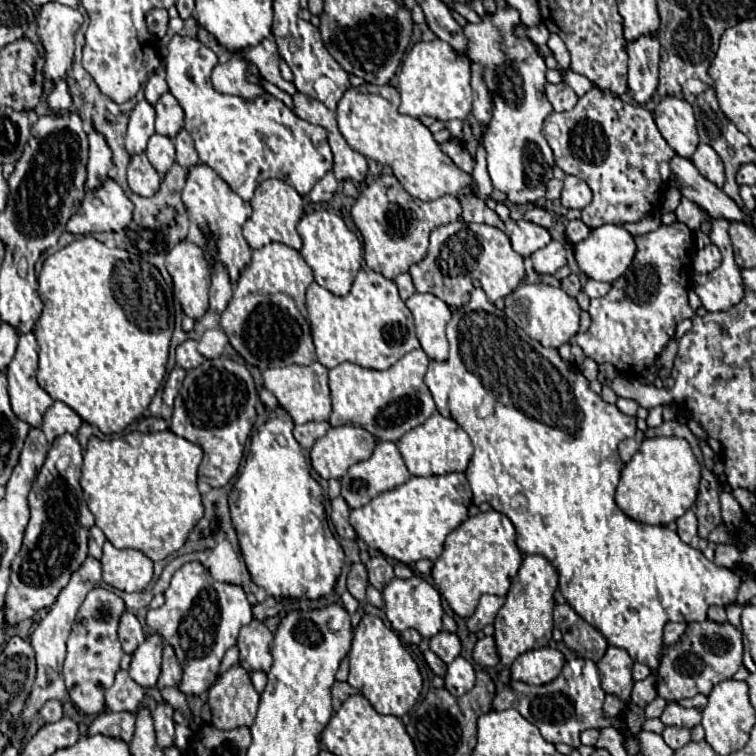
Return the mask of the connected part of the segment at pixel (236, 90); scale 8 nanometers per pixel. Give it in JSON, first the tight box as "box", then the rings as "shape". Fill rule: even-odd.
{"box":[212,53,266,99],"shape":[[[232,53],[232,57],[226,63],[214,67],[214,71],[212,71],[212,85],[214,85],[214,89],[220,91],[220,93],[240,95],[244,99],[262,97],[266,93],[264,87],[260,83],[250,83],[246,79],[250,65],[252,63],[244,55]]]}

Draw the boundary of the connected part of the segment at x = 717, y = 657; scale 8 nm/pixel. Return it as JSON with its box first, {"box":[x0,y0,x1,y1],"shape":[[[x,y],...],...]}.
{"box":[656,619,742,701],"shape":[[[704,619],[688,623],[686,633],[680,637],[680,641],[676,641],[664,651],[656,679],[658,695],[670,701],[696,697],[698,693],[708,695],[716,683],[734,677],[734,673],[742,665],[742,655],[742,633],[730,621],[716,623],[712,619]]]}

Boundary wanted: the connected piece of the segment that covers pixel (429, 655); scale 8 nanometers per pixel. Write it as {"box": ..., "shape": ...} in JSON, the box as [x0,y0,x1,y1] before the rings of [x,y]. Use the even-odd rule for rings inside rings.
{"box":[420,641,446,677],"shape":[[[422,641],[422,643],[420,643],[420,649],[422,649],[422,653],[424,653],[424,657],[426,657],[428,665],[430,665],[430,669],[432,669],[438,677],[444,677],[444,675],[446,675],[446,663],[444,663],[436,653],[432,653],[432,651],[428,649],[428,641]]]}

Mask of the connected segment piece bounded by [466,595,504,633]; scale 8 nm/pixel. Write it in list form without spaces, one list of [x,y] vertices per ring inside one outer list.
[[[482,595],[480,597],[480,603],[478,603],[478,607],[474,611],[474,615],[466,621],[468,631],[470,633],[478,633],[486,625],[494,623],[494,619],[496,619],[498,611],[502,609],[502,605],[504,605],[504,599],[502,597],[498,597],[498,595]]]

